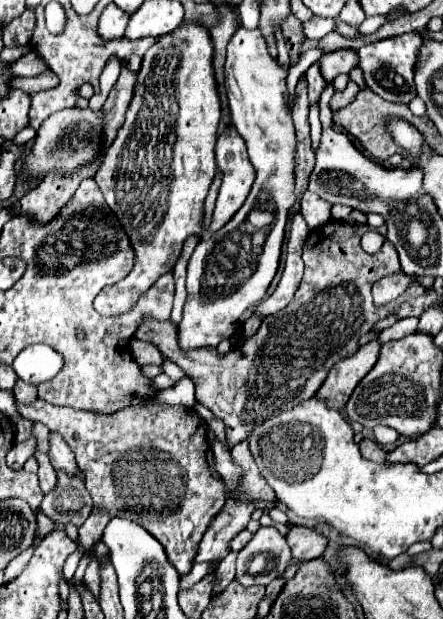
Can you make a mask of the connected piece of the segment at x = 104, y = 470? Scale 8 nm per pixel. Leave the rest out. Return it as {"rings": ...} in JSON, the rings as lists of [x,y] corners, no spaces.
{"rings":[[[38,399],[32,405],[20,405],[20,415],[24,419],[40,421],[50,431],[58,431],[70,449],[76,455],[78,467],[86,477],[86,489],[94,501],[90,517],[80,527],[80,547],[66,559],[64,579],[70,581],[84,549],[90,549],[100,537],[110,521],[110,517],[126,517],[136,521],[148,533],[152,533],[160,543],[170,547],[166,551],[172,565],[180,575],[186,575],[192,569],[192,559],[196,555],[198,543],[212,521],[212,517],[224,507],[224,483],[214,467],[214,455],[206,443],[206,423],[188,407],[170,407],[170,405],[150,405],[150,407],[126,407],[120,413],[102,415],[78,411],[72,407],[58,407]]]}

